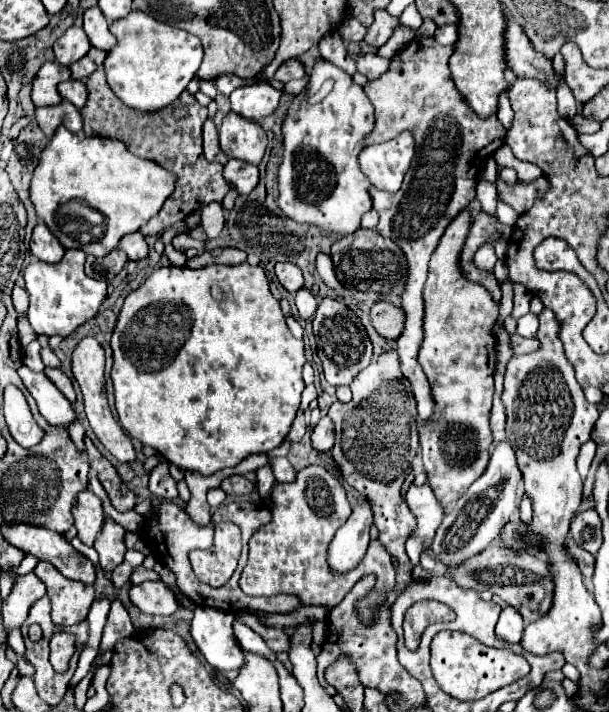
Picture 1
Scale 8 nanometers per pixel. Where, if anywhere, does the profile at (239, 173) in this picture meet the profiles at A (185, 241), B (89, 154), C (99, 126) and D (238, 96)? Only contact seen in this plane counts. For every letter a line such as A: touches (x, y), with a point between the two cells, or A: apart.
A: apart
B: apart
C: touches (224, 177)
D: apart

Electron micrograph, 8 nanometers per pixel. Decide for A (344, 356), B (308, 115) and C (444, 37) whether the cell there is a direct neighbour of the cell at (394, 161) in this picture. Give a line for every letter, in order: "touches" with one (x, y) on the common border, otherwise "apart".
A: apart
B: touches (361, 169)
C: apart

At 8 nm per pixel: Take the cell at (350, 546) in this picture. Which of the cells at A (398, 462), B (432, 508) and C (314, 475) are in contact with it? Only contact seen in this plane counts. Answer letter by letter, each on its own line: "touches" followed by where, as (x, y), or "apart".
A: touches (371, 510)
B: apart
C: touches (327, 546)

